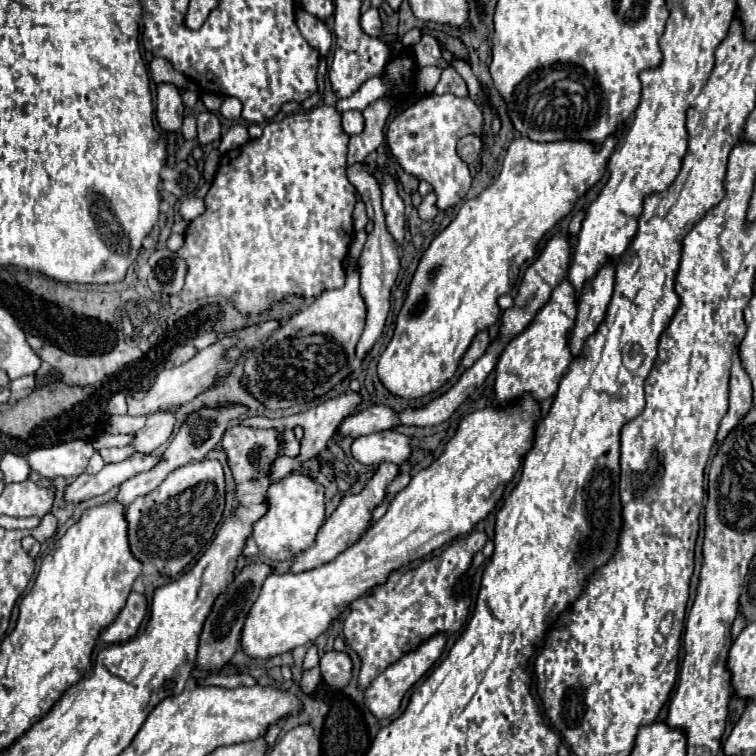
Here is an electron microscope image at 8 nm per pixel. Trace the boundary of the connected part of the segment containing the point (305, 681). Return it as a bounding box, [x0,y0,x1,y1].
[301,668,321,694]

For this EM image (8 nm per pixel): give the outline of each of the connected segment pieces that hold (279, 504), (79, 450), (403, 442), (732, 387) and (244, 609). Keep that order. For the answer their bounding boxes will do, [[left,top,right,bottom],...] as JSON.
[[253,470,325,560],[27,440,95,478],[351,430,411,466],[717,352,753,444],[197,562,273,670]]

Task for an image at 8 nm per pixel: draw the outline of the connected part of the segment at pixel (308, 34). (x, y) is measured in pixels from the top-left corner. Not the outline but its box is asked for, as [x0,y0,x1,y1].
[297,8,333,56]

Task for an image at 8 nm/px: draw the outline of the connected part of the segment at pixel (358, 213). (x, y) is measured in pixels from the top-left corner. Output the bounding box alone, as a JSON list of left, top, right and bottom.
[353,202,369,230]

